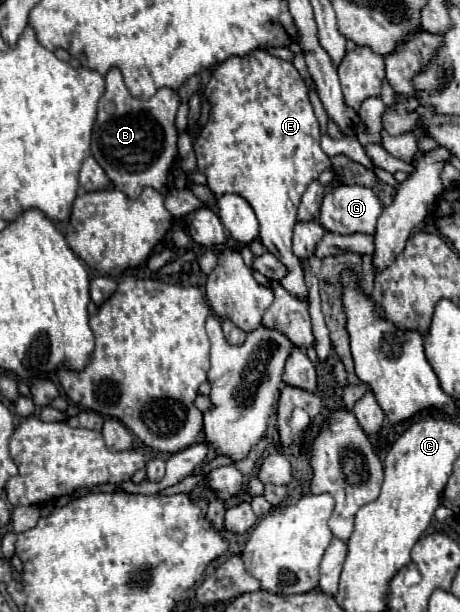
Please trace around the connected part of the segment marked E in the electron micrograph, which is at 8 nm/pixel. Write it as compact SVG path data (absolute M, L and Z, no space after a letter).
M260 48L222 62L204 92L212 110L194 142L198 170L208 176L208 188L216 198L222 198L222 194L240 194L252 206L260 224L260 242L288 270L280 286L294 298L308 302L304 272L292 252L292 228L300 196L308 188L308 182L332 166L320 148L320 128L308 100L306 84L292 62Z

